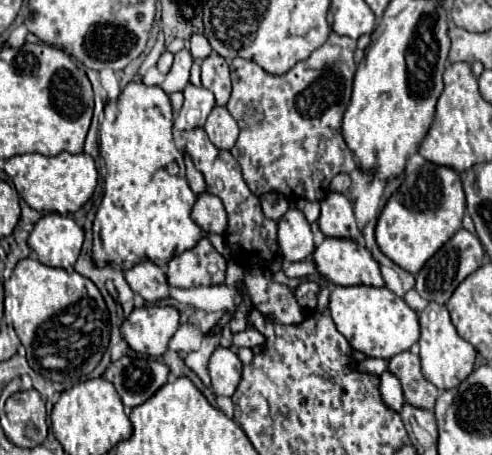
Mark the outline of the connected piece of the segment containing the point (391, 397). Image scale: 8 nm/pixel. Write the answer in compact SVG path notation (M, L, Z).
M385 371L379 379L381 379L379 389L383 391L383 399L387 399L389 407L395 407L395 411L399 411L399 407L405 403L403 387L401 387L399 379L391 371Z

